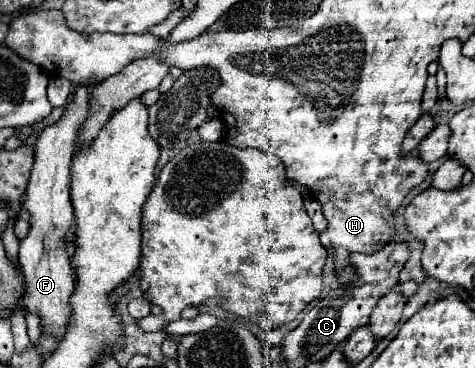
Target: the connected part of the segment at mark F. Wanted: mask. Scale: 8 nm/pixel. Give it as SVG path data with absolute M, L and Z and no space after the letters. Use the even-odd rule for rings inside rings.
M85 86L75 88L71 100L63 106L61 118L47 126L35 142L35 164L25 192L25 204L31 220L31 230L19 248L19 264L25 276L23 304L29 314L39 316L39 330L43 336L53 338L57 344L67 334L71 322L71 294L75 290L75 276L71 258L67 254L67 240L73 228L73 206L71 206L71 154L77 140L77 132L87 120L89 92Z

